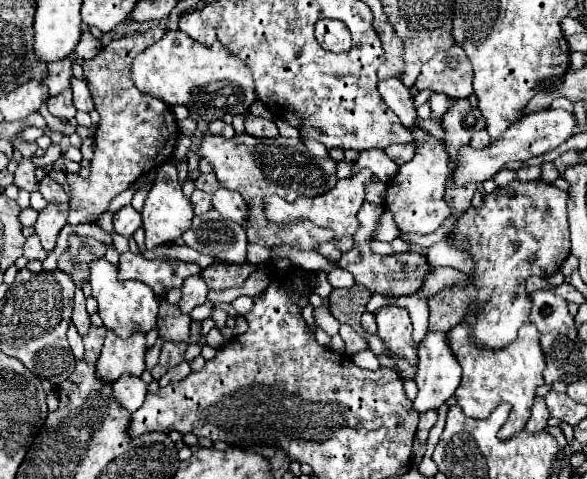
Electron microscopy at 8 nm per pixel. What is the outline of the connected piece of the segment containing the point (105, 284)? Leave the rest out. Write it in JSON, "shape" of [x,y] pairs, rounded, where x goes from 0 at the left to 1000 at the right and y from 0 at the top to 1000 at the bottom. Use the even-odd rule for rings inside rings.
{"shape":[[[162,545],[155,549],[155,599],[158,599],[158,620],[169,633],[169,658],[175,666],[175,678],[199,695],[203,704],[223,704],[227,695],[244,695],[250,699],[257,687],[267,683],[267,645],[271,628],[264,612],[237,591],[237,587],[203,587],[199,582],[199,562],[186,545]]]}

